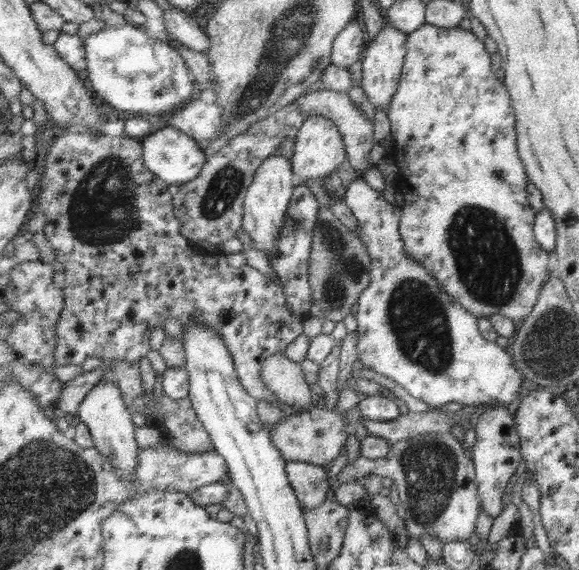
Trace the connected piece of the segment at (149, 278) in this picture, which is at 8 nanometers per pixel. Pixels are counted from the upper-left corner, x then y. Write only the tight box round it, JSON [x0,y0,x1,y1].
[38,130,304,403]

